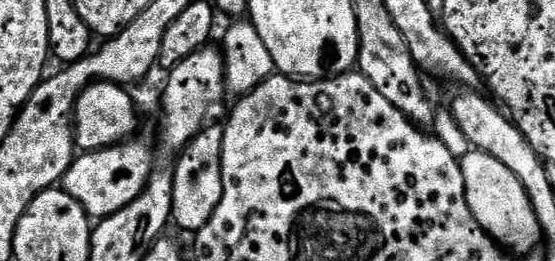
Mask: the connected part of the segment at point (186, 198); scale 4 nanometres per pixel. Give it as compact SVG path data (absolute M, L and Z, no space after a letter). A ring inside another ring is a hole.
M205 127L200 130L199 137L193 137L187 149L180 154L174 175L174 191L172 192L172 221L180 229L195 231L206 227L218 207L222 203L222 139L223 128Z

